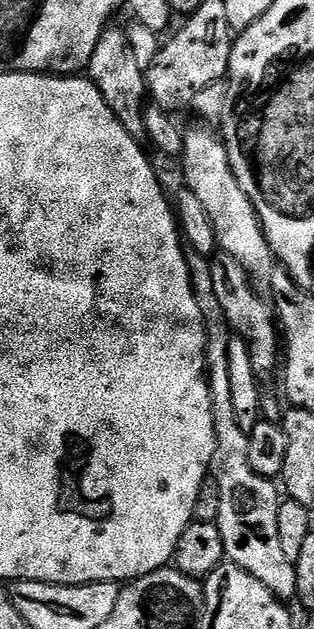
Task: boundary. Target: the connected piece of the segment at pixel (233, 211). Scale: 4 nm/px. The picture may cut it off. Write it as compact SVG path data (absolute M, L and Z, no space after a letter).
M199 126L184 137L184 181L186 187L202 201L210 223L214 225L214 234L219 251L230 254L230 258L238 261L238 266L246 270L252 283L252 289L261 294L272 291L274 270L278 267L276 255L272 252L270 242L264 233L264 223L256 212L254 202L238 186L238 178L234 178L234 170L230 166L228 148L215 131Z

